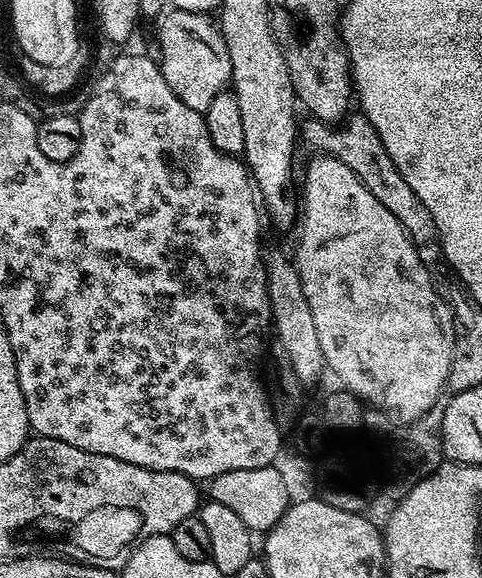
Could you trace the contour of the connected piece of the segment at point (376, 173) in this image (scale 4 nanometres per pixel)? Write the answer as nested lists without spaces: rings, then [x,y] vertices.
[[[363,113],[349,114],[342,125],[324,123],[321,119],[311,117],[305,120],[305,123],[303,120],[298,127],[299,142],[303,146],[305,143],[312,153],[333,155],[334,158],[350,165],[350,169],[354,169],[362,185],[366,185],[366,189],[370,189],[370,193],[374,193],[374,197],[378,197],[378,201],[382,201],[382,205],[386,205],[386,209],[390,209],[390,213],[398,217],[404,232],[412,239],[412,244],[415,245],[424,266],[429,269],[435,268],[435,263],[439,264],[442,259],[440,230],[434,225],[434,217],[430,217],[430,209],[426,209],[426,205],[418,201],[418,193],[414,193],[414,189],[406,185],[406,177],[402,177],[394,161],[390,161],[390,153],[386,153],[386,145],[382,145],[382,139],[378,137],[374,125],[370,125],[370,121]]]

